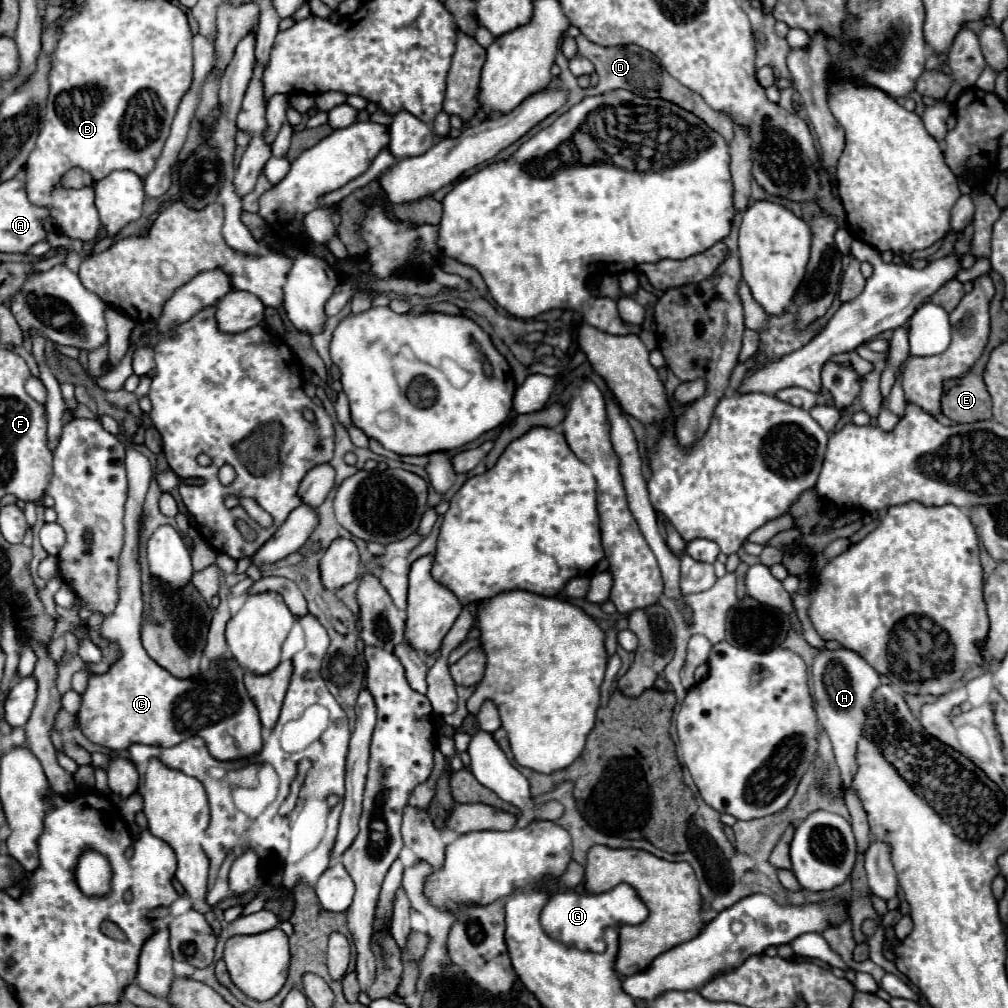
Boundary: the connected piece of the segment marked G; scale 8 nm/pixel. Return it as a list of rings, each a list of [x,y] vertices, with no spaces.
[[[617,884],[613,890],[601,892],[601,894],[589,894],[589,892],[553,892],[545,904],[545,908],[541,910],[541,926],[545,930],[547,936],[551,936],[553,940],[565,944],[565,946],[573,946],[579,950],[591,950],[591,952],[605,952],[605,940],[603,940],[603,932],[609,926],[637,926],[641,924],[645,918],[649,916],[647,906],[643,904],[643,900],[639,898],[639,894],[635,892],[635,888],[631,888],[629,884]]]

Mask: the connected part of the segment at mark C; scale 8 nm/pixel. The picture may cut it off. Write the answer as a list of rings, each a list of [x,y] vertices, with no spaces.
[[[127,448],[127,478],[129,498],[125,504],[125,540],[119,554],[119,602],[113,614],[105,616],[99,634],[109,642],[117,642],[123,650],[121,658],[101,676],[91,676],[83,694],[81,708],[75,716],[77,728],[93,742],[111,750],[125,750],[131,744],[175,746],[183,742],[189,732],[201,736],[217,760],[237,760],[257,754],[261,750],[261,722],[259,712],[247,696],[243,684],[245,668],[235,664],[233,658],[223,658],[223,664],[203,666],[197,676],[179,680],[151,660],[141,646],[141,568],[139,568],[139,518],[141,506],[151,480],[149,460]]]

